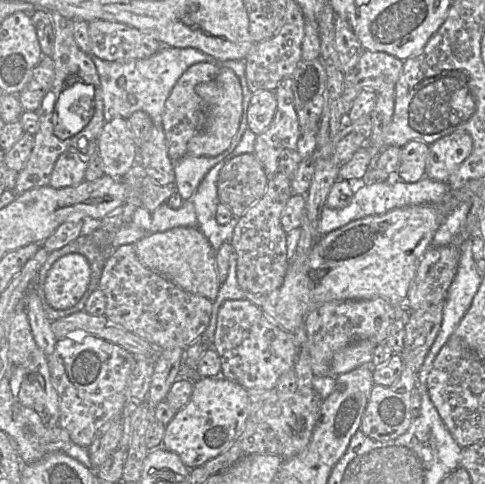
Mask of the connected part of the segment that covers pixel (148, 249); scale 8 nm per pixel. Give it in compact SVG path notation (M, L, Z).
M178 227L148 234L135 243L139 260L187 292L215 301L220 281L216 270L215 250L197 227Z

